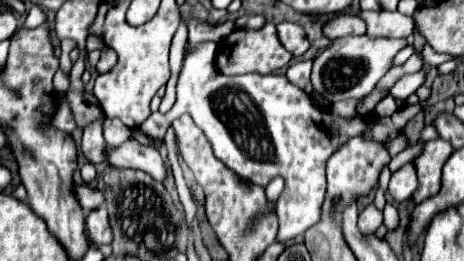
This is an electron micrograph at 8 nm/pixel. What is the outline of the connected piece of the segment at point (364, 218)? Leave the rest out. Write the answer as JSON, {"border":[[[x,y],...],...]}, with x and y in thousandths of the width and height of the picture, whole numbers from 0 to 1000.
{"border":[[[791,785],[778,816],[774,816],[774,839],[769,839],[769,870],[778,893],[795,900],[804,893],[817,862],[825,854],[825,816],[817,801],[808,801],[804,785]]]}

